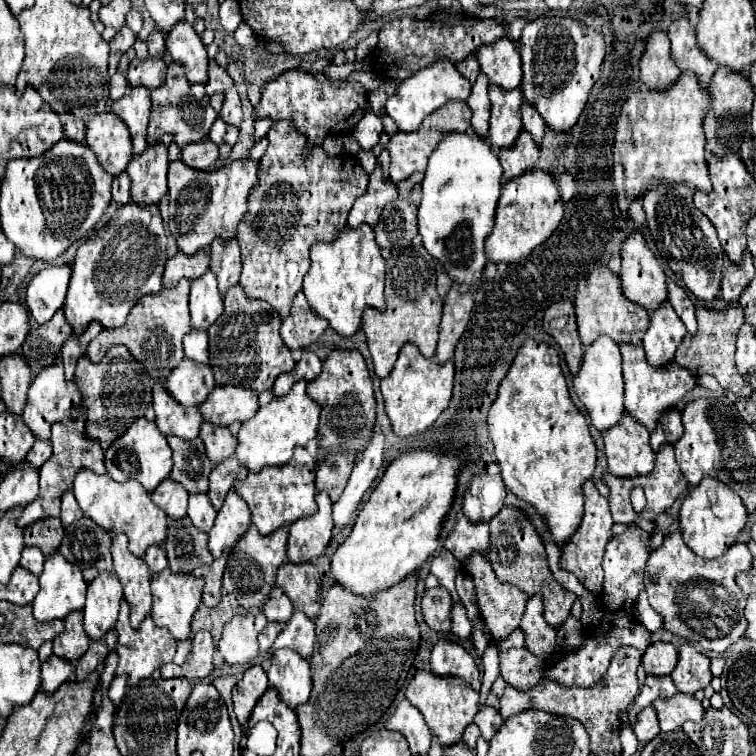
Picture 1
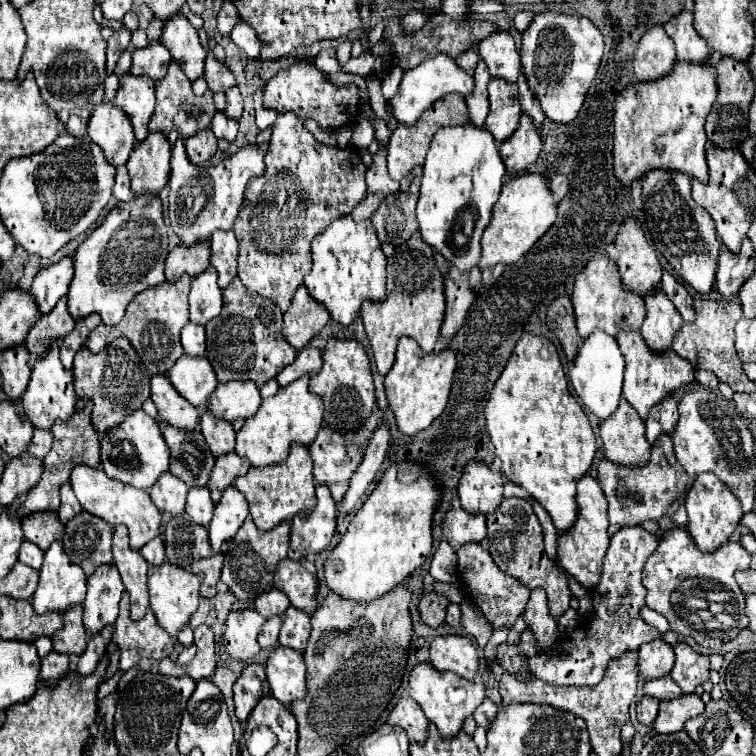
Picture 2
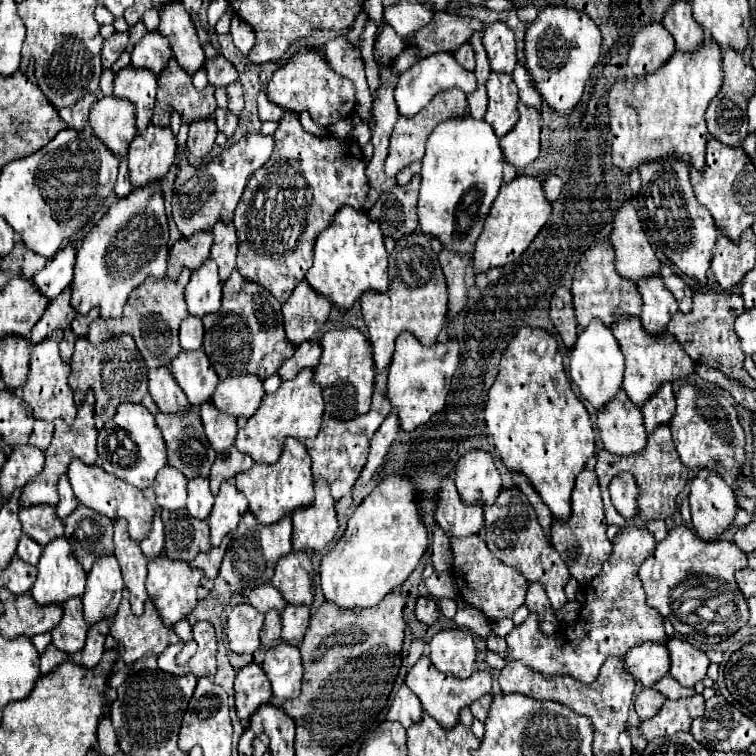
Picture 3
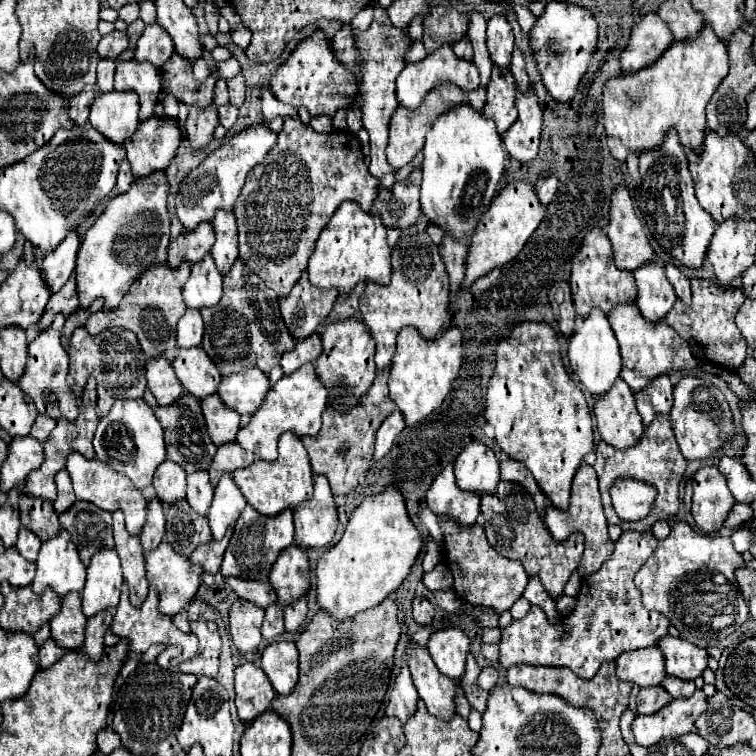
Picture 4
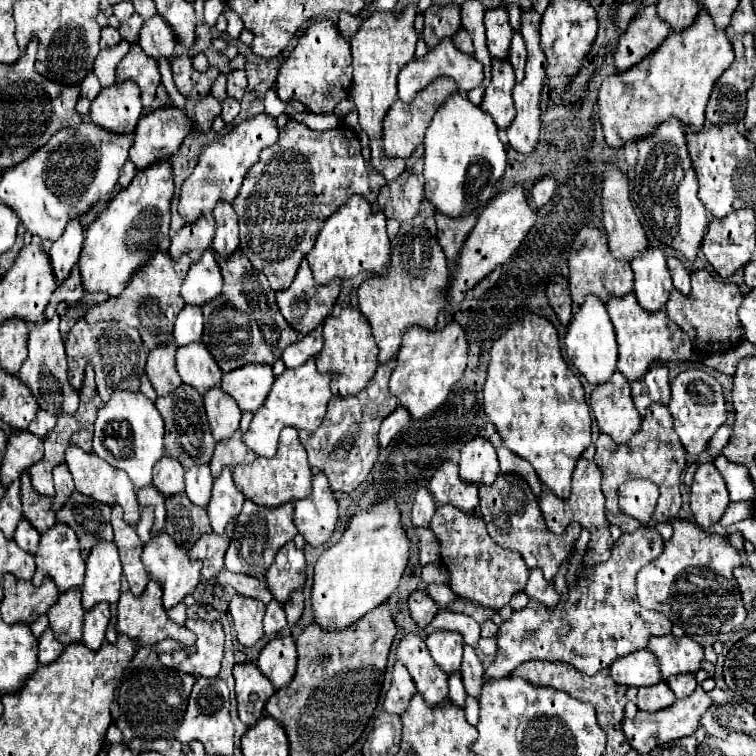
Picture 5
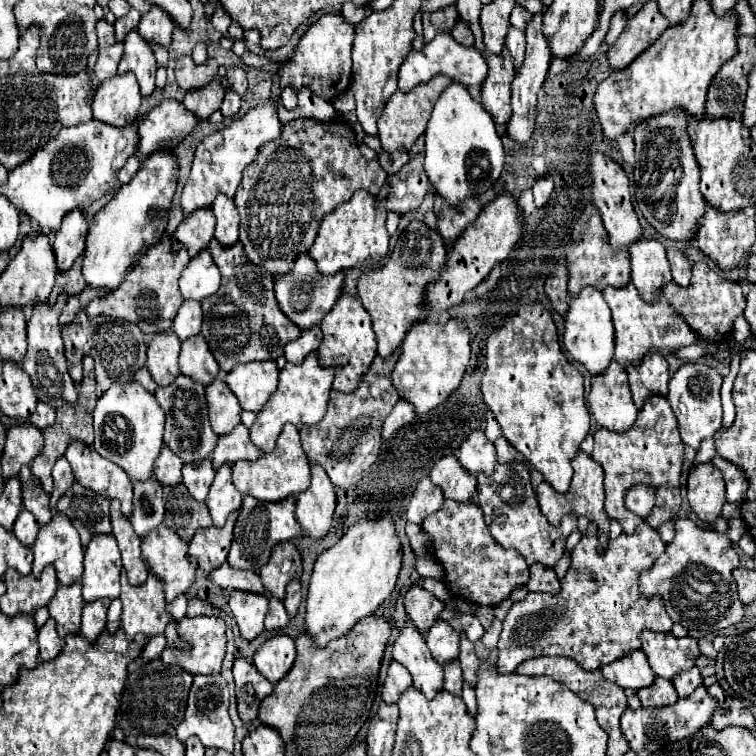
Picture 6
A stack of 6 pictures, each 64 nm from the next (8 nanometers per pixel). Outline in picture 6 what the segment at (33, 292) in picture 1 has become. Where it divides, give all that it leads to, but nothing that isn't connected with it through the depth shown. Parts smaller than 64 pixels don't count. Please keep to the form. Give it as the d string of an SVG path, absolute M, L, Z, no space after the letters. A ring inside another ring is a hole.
M70 212L64 218L62 230L56 234L52 244L58 272L66 272L68 268L72 268L76 258L82 256L86 232L88 232L88 220L82 212Z

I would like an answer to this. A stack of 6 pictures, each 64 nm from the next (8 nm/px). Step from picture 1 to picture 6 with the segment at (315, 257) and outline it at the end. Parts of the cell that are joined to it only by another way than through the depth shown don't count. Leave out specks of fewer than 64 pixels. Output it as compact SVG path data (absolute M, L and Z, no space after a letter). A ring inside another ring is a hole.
M354 192L352 200L340 204L336 212L324 216L318 236L308 250L316 260L318 272L328 276L346 272L358 266L376 266L388 254L388 232L386 232L386 210L368 192Z

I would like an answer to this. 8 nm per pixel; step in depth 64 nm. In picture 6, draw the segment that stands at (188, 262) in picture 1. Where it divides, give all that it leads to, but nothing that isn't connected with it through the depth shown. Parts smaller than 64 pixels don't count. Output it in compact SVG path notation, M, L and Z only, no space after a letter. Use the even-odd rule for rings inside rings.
M196 210L192 216L184 218L178 230L172 234L172 250L178 252L186 248L194 258L198 252L208 248L214 236L214 214L212 210Z

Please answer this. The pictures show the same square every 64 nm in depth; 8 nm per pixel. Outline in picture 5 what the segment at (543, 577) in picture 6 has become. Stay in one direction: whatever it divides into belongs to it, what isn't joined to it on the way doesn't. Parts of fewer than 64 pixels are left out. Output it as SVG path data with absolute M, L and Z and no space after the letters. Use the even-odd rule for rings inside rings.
M538 568L530 570L530 580L526 584L526 596L544 604L548 610L554 610L558 606L558 594L554 584L548 584L548 580L542 578L542 572Z

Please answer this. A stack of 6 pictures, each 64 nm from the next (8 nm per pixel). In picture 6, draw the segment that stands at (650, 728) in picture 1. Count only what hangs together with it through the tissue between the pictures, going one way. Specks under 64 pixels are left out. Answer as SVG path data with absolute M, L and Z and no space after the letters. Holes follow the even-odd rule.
M656 678L652 686L640 688L638 698L644 708L662 708L662 706L670 706L678 700L676 690L672 688L672 682L664 680L664 678Z

